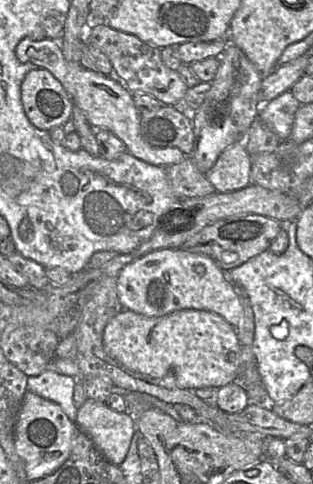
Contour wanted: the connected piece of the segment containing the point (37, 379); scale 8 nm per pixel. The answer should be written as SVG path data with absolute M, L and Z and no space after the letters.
M46 368L37 376L28 377L27 391L57 403L68 418L76 422L78 409L73 402L75 379Z

